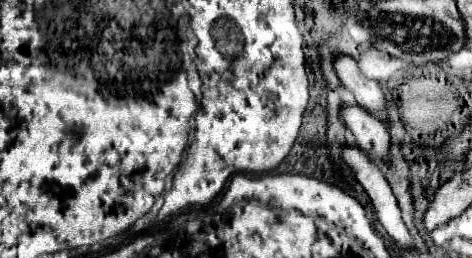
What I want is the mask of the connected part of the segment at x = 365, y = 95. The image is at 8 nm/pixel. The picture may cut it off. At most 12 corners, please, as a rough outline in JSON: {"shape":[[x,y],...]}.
{"shape":[[347,54],[335,70],[361,108],[389,126],[385,92]]}

